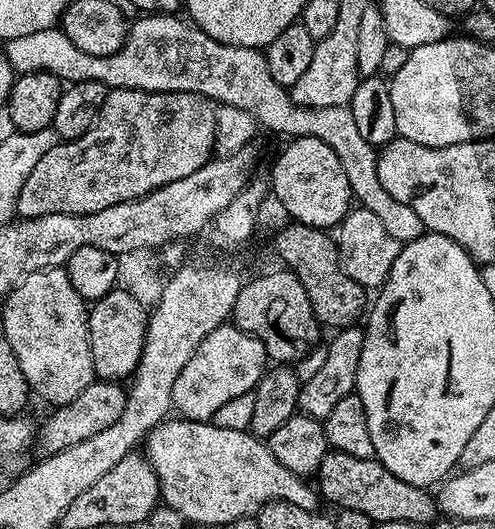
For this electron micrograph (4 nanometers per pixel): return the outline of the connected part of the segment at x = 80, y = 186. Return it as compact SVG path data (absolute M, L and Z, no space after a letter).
M109 89L94 123L75 141L61 140L42 159L38 159L34 171L30 171L30 179L22 183L22 191L16 200L16 211L21 218L31 219L42 215L54 215L55 213L69 213L70 215L86 215L87 213L97 213L114 203L126 203L139 197L144 197L148 193L153 193L156 189L166 187L166 183L174 183L178 179L186 179L186 175L194 175L198 167L202 167L211 161L216 147L216 111L217 106L209 97L203 97L198 93L147 93L141 89Z

